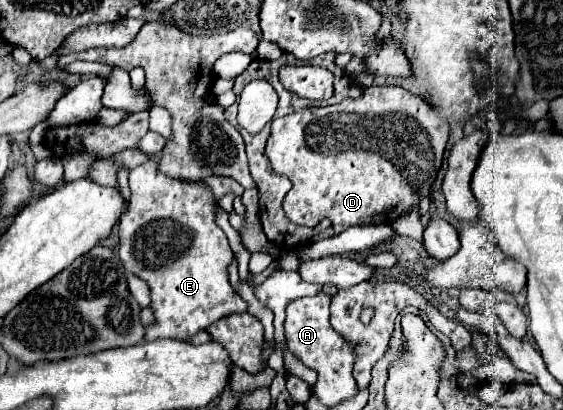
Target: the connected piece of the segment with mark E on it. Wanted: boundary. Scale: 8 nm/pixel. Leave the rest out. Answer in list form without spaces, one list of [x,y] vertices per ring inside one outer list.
[[[157,152],[139,168],[133,168],[129,174],[131,186],[131,202],[127,212],[121,216],[119,224],[119,258],[123,266],[131,270],[135,276],[145,280],[151,288],[151,308],[155,312],[155,326],[147,328],[145,340],[157,338],[175,338],[185,340],[223,316],[233,312],[247,312],[247,302],[235,294],[229,284],[227,266],[233,260],[233,252],[229,248],[225,232],[215,224],[215,206],[213,194],[203,184],[181,184],[175,178],[169,178],[159,172],[161,154]]]

